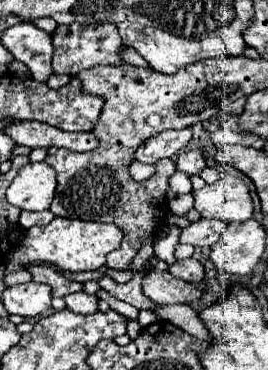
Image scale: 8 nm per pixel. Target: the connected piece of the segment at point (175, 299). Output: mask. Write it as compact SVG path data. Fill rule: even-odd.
M148 271L142 283L144 293L160 303L160 305L170 305L170 303L186 303L190 305L192 301L198 301L204 291L192 283L180 281L172 277L168 271Z

